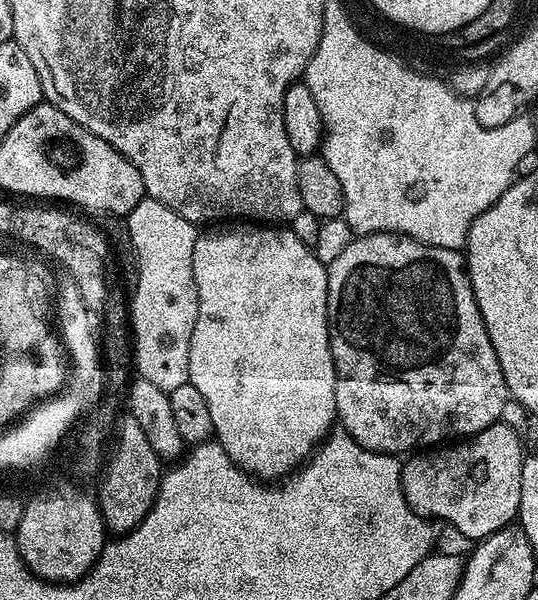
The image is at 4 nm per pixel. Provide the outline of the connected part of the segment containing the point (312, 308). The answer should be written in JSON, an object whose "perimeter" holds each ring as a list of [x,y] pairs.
{"perimeter":[[[224,222],[219,226],[209,227],[201,234],[197,240],[193,239],[190,244],[190,271],[196,289],[198,290],[198,318],[194,326],[194,334],[190,334],[190,370],[188,371],[188,383],[193,384],[202,393],[202,397],[206,400],[210,410],[210,418],[212,418],[214,431],[214,439],[217,444],[222,445],[226,450],[226,454],[230,454],[233,464],[253,478],[259,478],[264,482],[272,482],[277,478],[283,478],[296,471],[311,457],[312,453],[324,443],[326,437],[333,431],[336,419],[336,371],[334,370],[334,358],[330,350],[330,342],[328,341],[328,269],[323,262],[316,257],[315,251],[311,247],[303,244],[302,238],[292,232],[288,226],[265,226],[260,222]]]}

